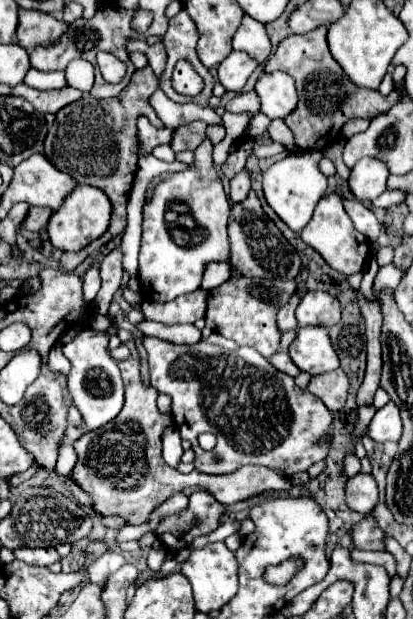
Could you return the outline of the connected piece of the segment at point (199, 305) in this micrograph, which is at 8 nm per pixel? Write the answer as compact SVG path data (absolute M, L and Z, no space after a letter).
M197 289L193 293L173 299L171 303L143 301L141 309L147 319L161 321L167 325L177 325L177 323L193 323L197 319L203 319L205 301L207 301L207 293L203 289Z

